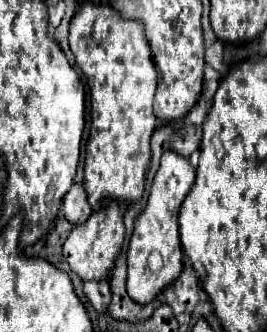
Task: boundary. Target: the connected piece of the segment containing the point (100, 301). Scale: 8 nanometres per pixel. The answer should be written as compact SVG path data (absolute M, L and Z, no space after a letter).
M108 279L86 281L84 283L84 295L98 313L104 313L108 309L108 303L110 303L110 283L108 283Z

